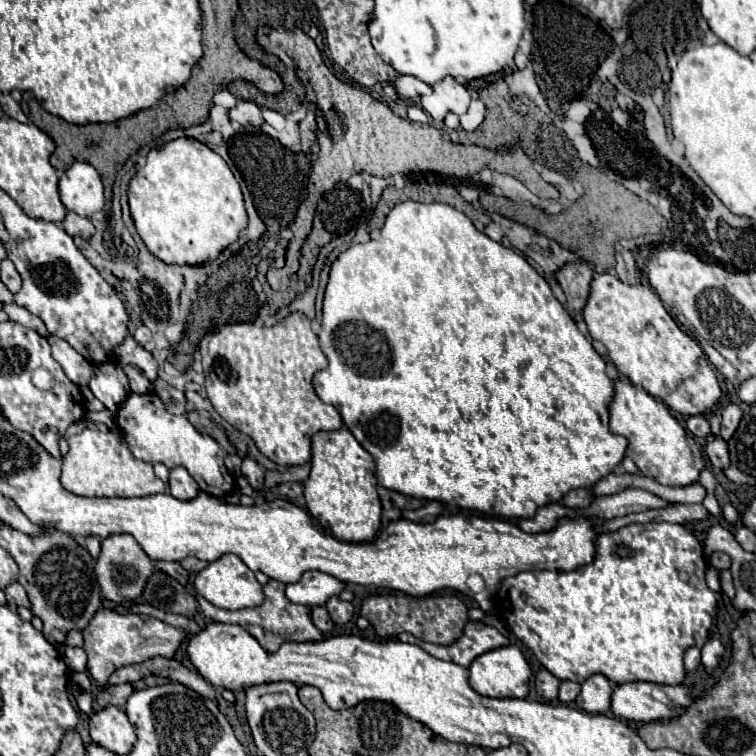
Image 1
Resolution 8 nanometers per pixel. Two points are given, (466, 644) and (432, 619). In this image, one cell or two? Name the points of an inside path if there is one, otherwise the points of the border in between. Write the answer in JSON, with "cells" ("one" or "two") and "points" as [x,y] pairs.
{"cells":"two","points":[[396,638],[399,633],[407,632],[426,642],[450,645],[463,634],[465,625],[470,620]]}

